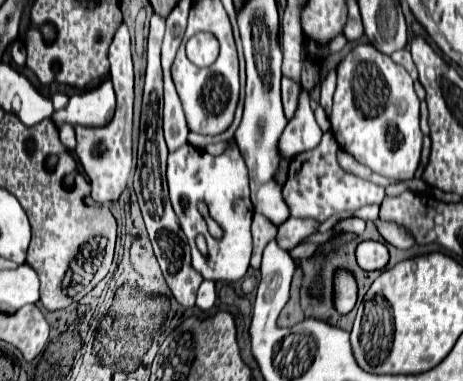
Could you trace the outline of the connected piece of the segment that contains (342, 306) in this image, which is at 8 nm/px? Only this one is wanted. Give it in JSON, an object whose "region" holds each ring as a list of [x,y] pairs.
{"region":[[[337,268],[333,274],[333,306],[339,314],[349,314],[357,300],[357,282],[355,276],[345,270]]]}

